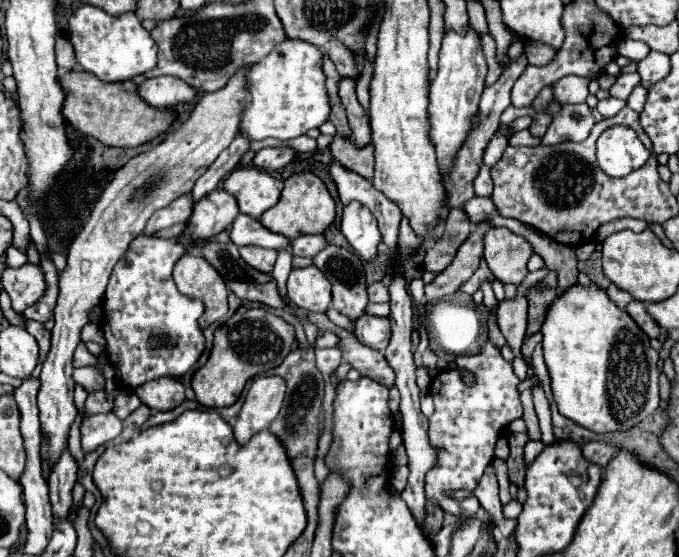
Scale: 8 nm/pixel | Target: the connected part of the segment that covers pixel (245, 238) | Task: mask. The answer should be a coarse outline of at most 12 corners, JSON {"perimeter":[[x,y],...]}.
{"perimeter":[[251,216],[231,224],[237,246],[289,250],[291,240],[275,234]]}

